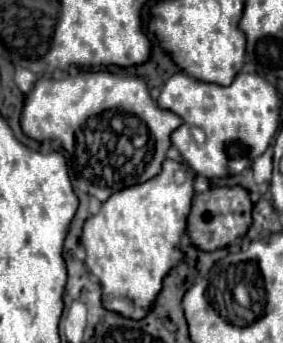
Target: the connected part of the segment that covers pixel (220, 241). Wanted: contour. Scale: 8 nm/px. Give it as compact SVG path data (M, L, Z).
M213 186L205 194L197 194L193 200L193 208L187 220L187 230L193 240L193 244L201 250L217 250L233 244L237 238L245 236L253 218L251 218L253 202L249 198L249 192L241 186Z

